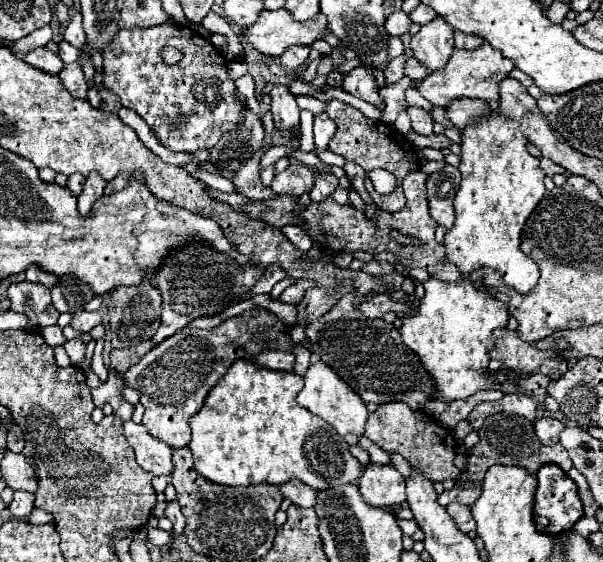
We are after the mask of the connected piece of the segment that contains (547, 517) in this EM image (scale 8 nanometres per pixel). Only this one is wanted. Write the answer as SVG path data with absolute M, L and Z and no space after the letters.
M549 463L537 471L537 493L533 511L535 511L533 513L535 529L545 535L559 535L571 531L573 525L583 517L583 505L577 493L577 485L573 483L571 477L567 477L567 473L561 467Z

